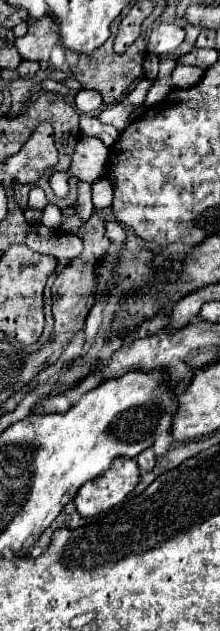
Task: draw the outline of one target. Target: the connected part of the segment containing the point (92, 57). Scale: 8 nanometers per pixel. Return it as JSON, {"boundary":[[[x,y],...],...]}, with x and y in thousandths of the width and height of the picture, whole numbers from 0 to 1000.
{"boundary":[[[645,38],[645,54],[636,60],[582,73],[582,79],[564,86],[527,86],[518,82],[518,44],[509,44],[509,57],[491,60],[491,67],[445,76],[427,86],[345,86],[345,82],[318,82],[318,79],[291,79],[291,101],[282,101],[282,111],[300,114],[327,114],[336,124],[355,130],[373,130],[382,139],[409,139],[409,143],[445,143],[473,155],[473,162],[536,162],[555,155],[555,149],[582,143],[591,130],[609,130],[636,117],[645,117],[645,95],[664,89],[664,79],[655,79],[655,57],[664,57],[664,44],[673,38]]]}

